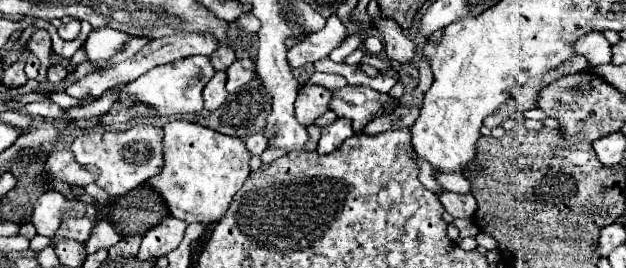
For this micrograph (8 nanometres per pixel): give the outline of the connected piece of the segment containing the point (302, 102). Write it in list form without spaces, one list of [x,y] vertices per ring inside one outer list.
[[[306,84],[304,88],[300,88],[300,94],[296,98],[296,120],[304,126],[312,124],[328,110],[328,98],[330,92],[324,86]]]

